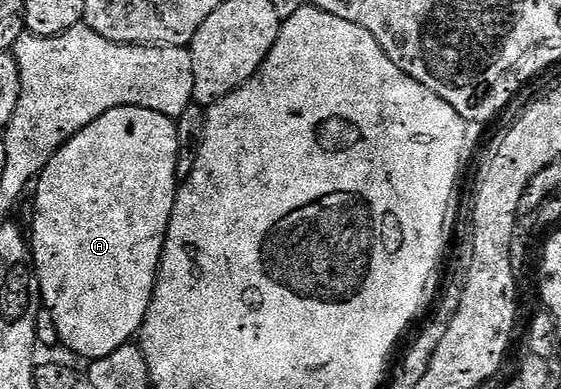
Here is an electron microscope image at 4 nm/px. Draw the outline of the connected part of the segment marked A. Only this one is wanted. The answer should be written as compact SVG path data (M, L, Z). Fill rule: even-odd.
M115 107L115 111L107 111L107 115L99 115L95 123L87 123L83 131L70 137L65 146L47 163L47 167L36 178L37 198L33 201L33 233L31 229L31 248L33 264L37 277L41 281L41 300L49 316L58 328L60 344L71 351L77 351L91 362L111 355L111 351L119 351L119 347L130 344L140 334L141 324L149 310L149 304L155 291L157 272L161 266L161 256L165 246L165 236L171 223L171 211L175 207L175 199L179 182L177 179L177 160L179 159L179 139L177 138L177 122L167 115L159 115L159 111L151 111L147 107Z

